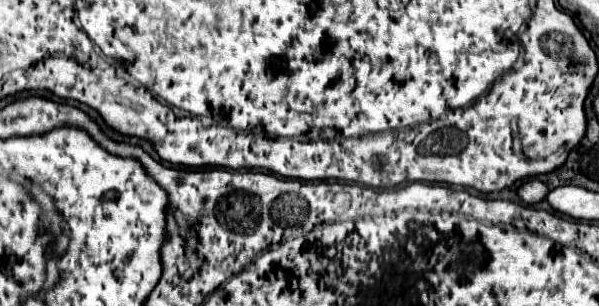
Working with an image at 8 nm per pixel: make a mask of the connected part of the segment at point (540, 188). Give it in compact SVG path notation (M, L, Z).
M530 179L518 187L518 197L530 205L542 201L546 197L546 193L548 193L548 187L538 179Z

